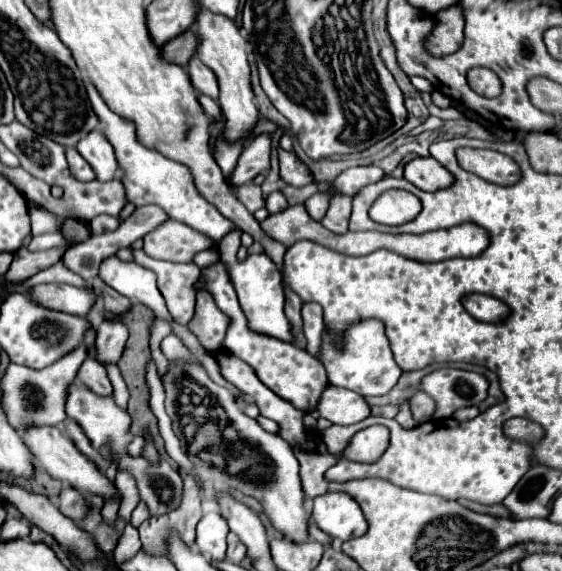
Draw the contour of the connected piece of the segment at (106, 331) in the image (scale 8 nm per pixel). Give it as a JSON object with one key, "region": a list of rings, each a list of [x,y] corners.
{"region":[[[118,317],[104,319],[96,331],[96,353],[100,363],[116,363],[128,339],[128,327]]]}

